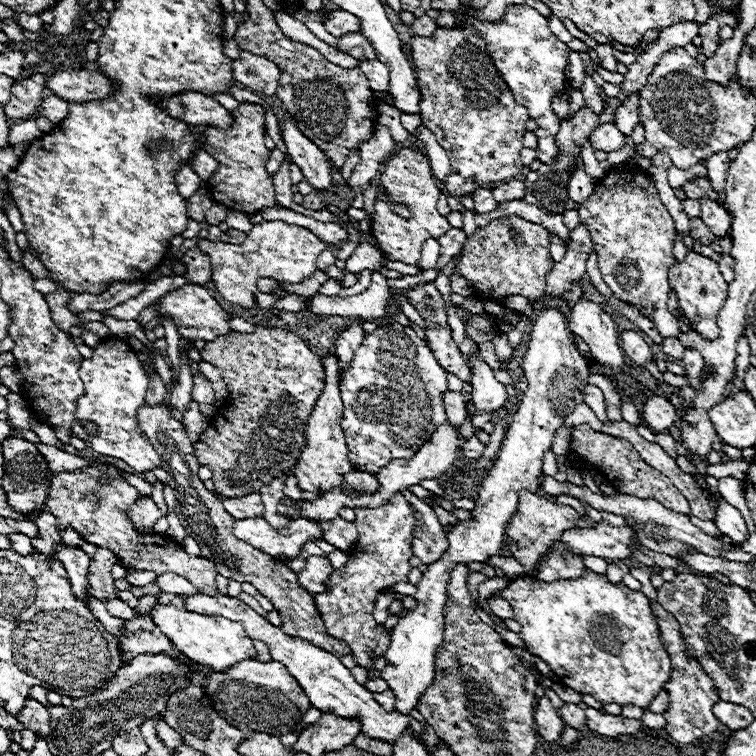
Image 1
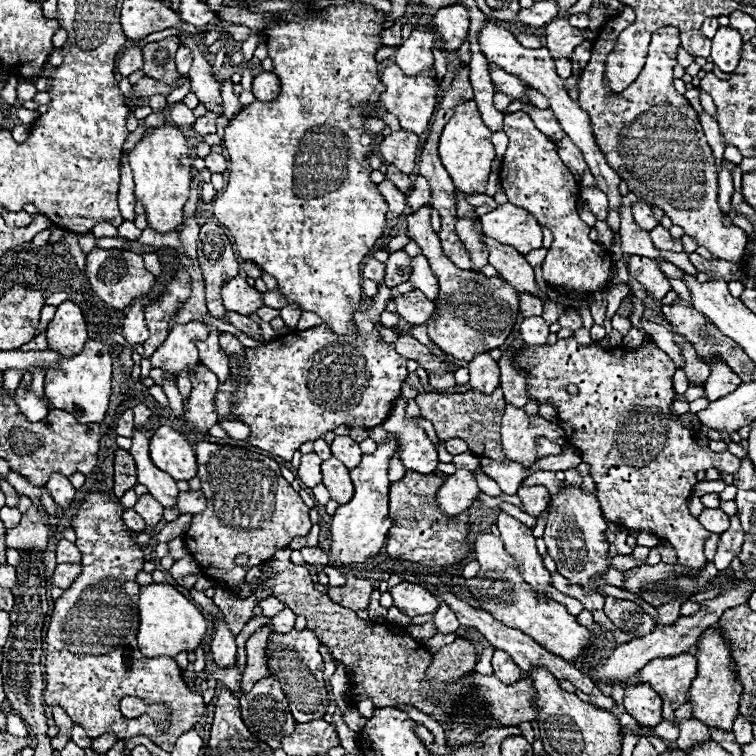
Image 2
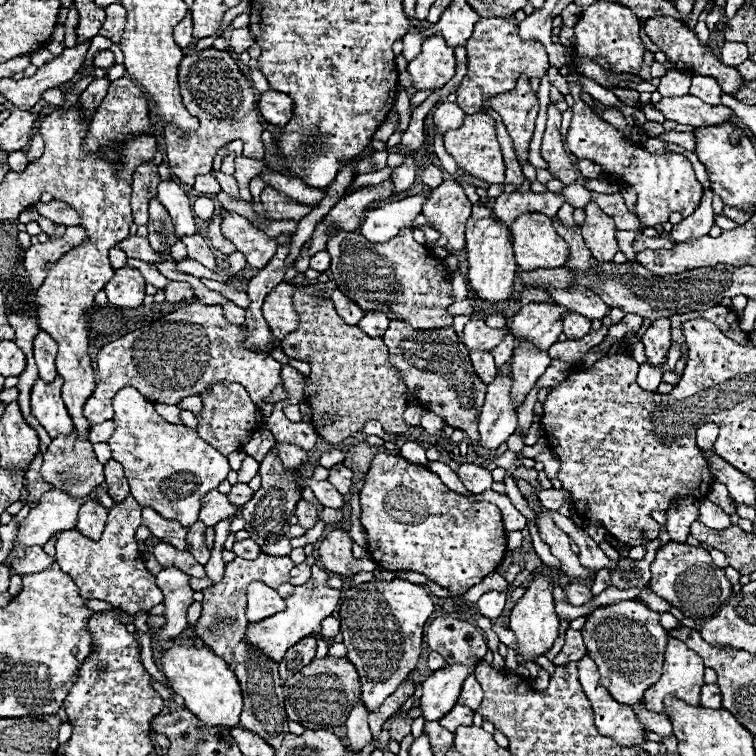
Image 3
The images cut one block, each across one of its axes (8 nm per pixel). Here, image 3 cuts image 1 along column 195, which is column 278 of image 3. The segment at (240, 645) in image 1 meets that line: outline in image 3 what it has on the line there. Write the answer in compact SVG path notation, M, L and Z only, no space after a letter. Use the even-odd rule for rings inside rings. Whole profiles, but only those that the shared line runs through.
M314 564L310 580L306 584L294 588L294 604L290 604L284 612L278 612L266 620L260 620L258 624L250 624L250 628L248 628L250 644L262 648L272 660L280 662L282 656L286 654L286 650L290 646L298 644L298 640L320 634L322 620L328 618L336 610L336 606L342 598L342 590L330 588L330 586L326 586L326 582L328 582L328 572L324 568L320 568L318 564Z

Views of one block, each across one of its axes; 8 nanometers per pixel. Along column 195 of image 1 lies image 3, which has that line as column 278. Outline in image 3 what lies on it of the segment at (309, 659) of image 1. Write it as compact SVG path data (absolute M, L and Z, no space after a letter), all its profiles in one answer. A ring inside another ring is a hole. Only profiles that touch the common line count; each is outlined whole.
M252 582L246 590L248 606L246 606L246 618L250 622L260 622L276 612L282 612L286 608L284 600L278 596L278 592L262 582Z

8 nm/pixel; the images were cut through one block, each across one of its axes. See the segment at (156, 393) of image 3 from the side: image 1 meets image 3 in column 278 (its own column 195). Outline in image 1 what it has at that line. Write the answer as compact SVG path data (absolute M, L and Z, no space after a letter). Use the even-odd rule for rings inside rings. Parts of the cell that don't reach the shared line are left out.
M190 364L192 366L192 374L194 374L194 388L192 388L192 400L196 400L198 404L214 404L214 390L210 386L210 382L198 374L198 364Z

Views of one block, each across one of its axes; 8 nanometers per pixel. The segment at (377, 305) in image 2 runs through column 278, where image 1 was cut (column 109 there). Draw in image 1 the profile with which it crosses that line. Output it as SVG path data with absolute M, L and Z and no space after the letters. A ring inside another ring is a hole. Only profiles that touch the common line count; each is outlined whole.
M112 336L102 340L94 350L92 358L84 360L80 366L80 378L84 382L84 396L76 400L76 422L72 424L72 434L76 438L82 438L88 448L92 448L98 454L112 456L124 460L134 472L152 470L154 466L160 466L160 456L148 444L148 438L140 434L136 414L140 404L144 404L146 388L148 388L148 374L142 368L138 356L134 350L120 338ZM82 420L94 420L100 428L98 436L86 436L80 428Z

